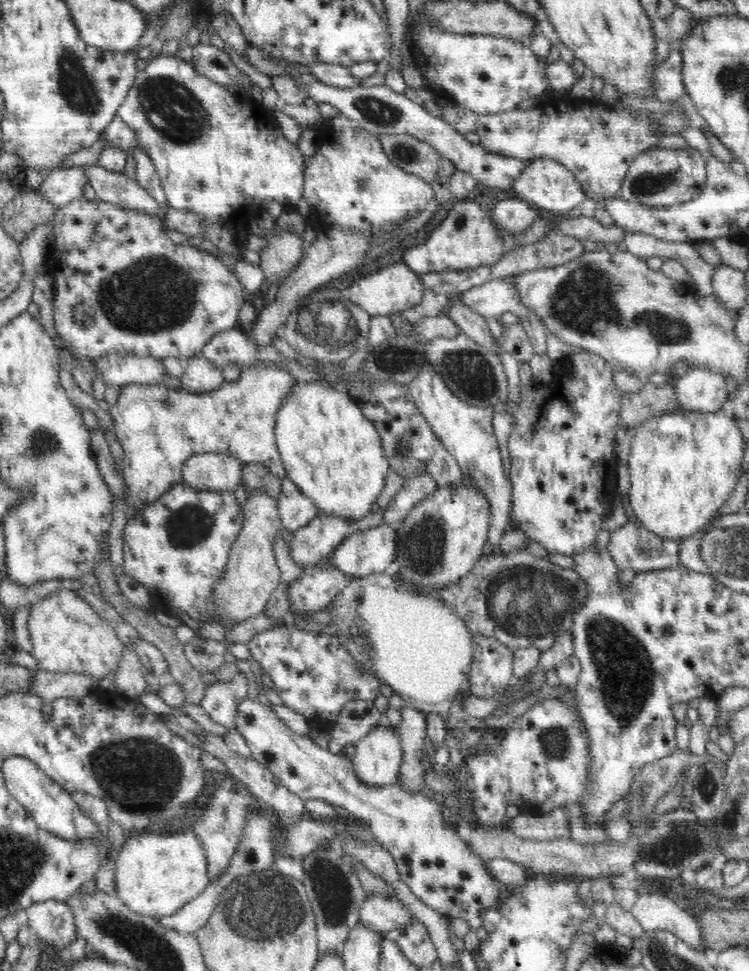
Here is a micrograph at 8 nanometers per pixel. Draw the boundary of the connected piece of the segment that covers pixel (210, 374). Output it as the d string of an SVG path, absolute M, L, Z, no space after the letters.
M202 354L186 358L181 362L184 368L180 376L183 390L200 395L214 392L220 388L220 384L224 384L223 369L215 366Z

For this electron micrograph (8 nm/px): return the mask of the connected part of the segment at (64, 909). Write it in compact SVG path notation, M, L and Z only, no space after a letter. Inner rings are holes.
M50 899L37 902L25 911L29 926L36 931L42 944L62 950L75 938L74 911L64 901Z

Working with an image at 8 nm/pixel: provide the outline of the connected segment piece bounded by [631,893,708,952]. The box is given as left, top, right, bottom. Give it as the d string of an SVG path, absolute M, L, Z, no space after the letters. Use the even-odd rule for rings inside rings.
M639 893L635 903L632 906L631 913L641 922L642 928L646 930L668 930L674 934L680 941L686 942L693 950L706 952L704 941L702 941L702 933L700 933L700 925L694 914L688 910L680 908L678 904L666 897L662 893Z

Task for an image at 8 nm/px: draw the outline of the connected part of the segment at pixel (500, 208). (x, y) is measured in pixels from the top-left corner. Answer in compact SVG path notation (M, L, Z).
M515 196L514 199L496 201L490 214L491 221L498 228L503 228L505 234L515 234L528 228L541 215L541 211Z

